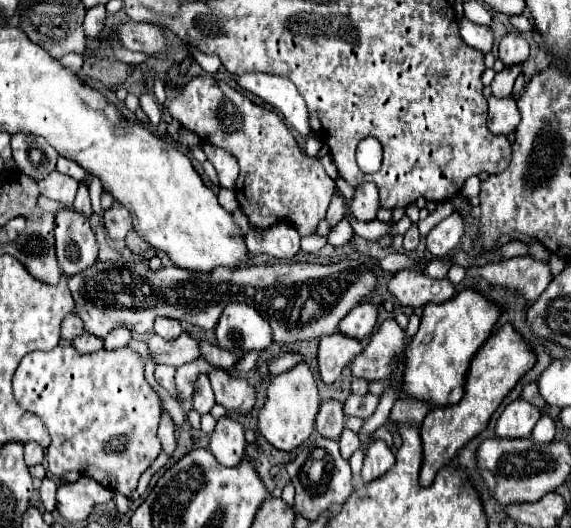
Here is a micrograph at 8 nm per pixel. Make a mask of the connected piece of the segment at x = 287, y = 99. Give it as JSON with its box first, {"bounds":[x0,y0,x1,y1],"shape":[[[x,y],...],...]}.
{"bounds":[235,73,311,139],"shape":[[[245,73],[245,75],[237,75],[235,81],[239,87],[259,95],[263,101],[273,105],[303,139],[309,137],[309,133],[311,133],[309,117],[307,117],[309,113],[307,113],[303,97],[299,95],[299,91],[291,79],[287,79],[283,75]]]}

